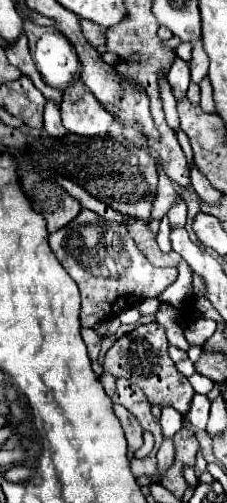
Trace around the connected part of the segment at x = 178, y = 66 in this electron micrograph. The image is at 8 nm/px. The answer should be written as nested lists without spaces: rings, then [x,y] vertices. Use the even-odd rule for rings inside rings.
[[[180,57],[174,59],[170,71],[168,71],[168,81],[172,85],[172,93],[174,97],[180,101],[186,97],[186,91],[188,91],[188,85],[190,85],[190,69],[188,69],[188,63],[182,61]]]

